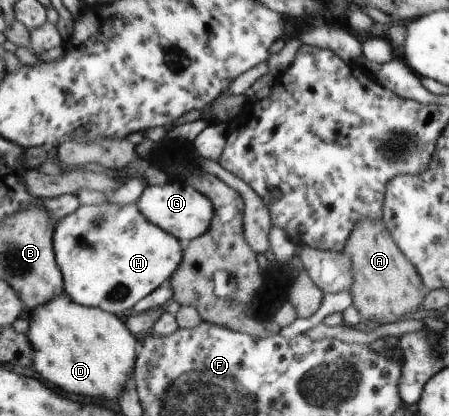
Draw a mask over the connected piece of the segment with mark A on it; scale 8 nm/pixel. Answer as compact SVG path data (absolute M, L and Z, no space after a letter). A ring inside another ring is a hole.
M381 217L358 223L350 233L342 253L351 263L353 277L348 290L352 306L356 308L362 321L372 319L380 324L392 323L420 305L424 297L422 281L414 266L398 249L397 243L394 243L393 236Z

